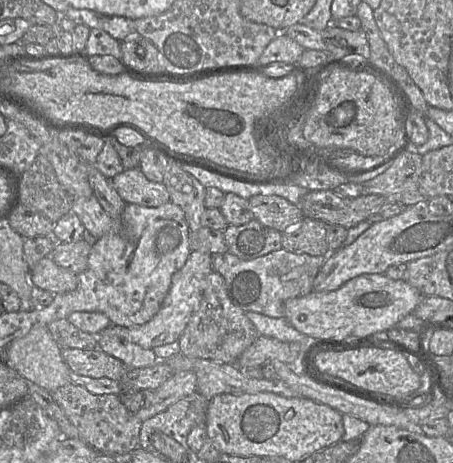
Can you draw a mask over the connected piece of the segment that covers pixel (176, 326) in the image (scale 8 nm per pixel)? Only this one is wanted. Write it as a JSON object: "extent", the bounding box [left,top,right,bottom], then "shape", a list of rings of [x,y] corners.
{"extent":[113,251,212,349],"shape":[[[191,251],[184,266],[173,275],[170,289],[159,311],[148,322],[140,326],[113,325],[113,333],[121,339],[145,349],[153,349],[178,341],[191,317],[200,306],[205,279],[212,271],[211,254]]]}

